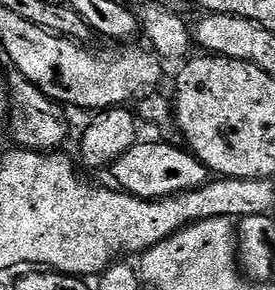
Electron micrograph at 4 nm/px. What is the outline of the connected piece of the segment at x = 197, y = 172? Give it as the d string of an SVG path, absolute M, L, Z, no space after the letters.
M137 141L117 162L113 162L110 173L116 177L115 185L125 194L133 194L135 198L159 200L173 198L176 194L185 194L209 181L210 171L203 166L196 155L187 149L179 150L168 142Z

